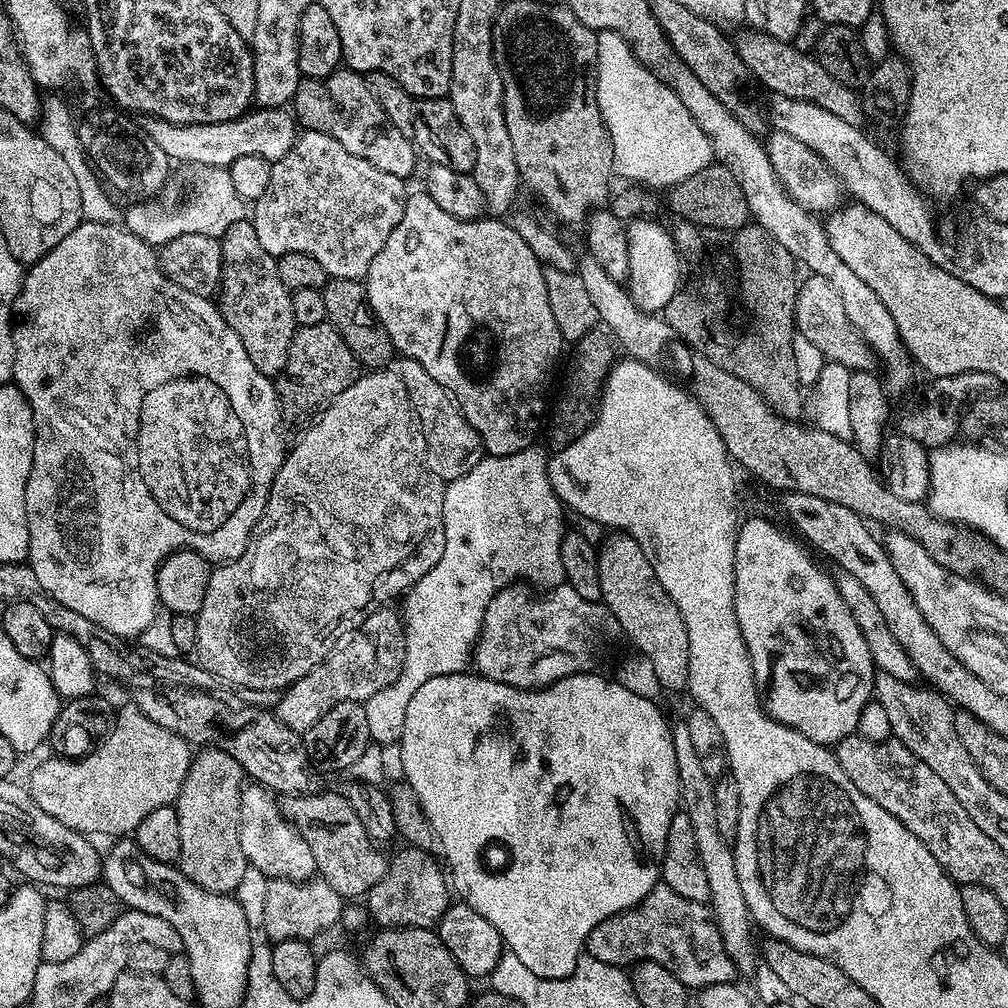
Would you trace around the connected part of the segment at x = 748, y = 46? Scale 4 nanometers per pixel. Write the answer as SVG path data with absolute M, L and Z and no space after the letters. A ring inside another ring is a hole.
M744 30L740 37L735 37L736 53L744 63L745 69L752 72L776 96L785 96L791 100L810 102L836 114L846 122L859 125L862 120L862 104L856 101L857 93L847 88L842 82L830 78L826 70L816 61L815 55L799 52L795 43L785 40L774 40L763 32Z

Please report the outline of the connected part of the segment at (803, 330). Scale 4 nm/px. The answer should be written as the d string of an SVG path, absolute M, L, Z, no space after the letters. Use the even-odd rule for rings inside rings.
M809 275L808 281L801 283L796 290L796 329L799 335L818 346L825 361L832 361L851 369L852 372L868 371L875 373L878 359L874 350L864 340L862 334L846 318L838 293L830 287L830 282L821 276Z

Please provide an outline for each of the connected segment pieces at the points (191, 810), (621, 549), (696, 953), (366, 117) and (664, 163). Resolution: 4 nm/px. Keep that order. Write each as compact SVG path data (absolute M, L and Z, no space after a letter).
M223 750L217 752L195 753L192 768L182 782L180 797L174 805L178 814L178 830L182 830L182 850L178 861L179 867L186 870L190 882L202 886L211 892L235 893L242 876L249 867L242 854L242 846L238 842L238 826L240 825L240 790L245 783L244 771L235 756Z
M619 530L613 531L609 536L612 537L598 548L598 578L602 582L600 600L608 613L615 618L619 631L628 635L632 648L650 660L661 689L668 691L669 688L672 692L683 693L688 686L690 670L690 638L686 634L686 622L682 622L682 614L678 606L674 606L670 594L662 590L662 582L658 582L654 566L650 566L650 558L642 554L642 546L638 546L634 538Z
M662 882L654 890L650 890L650 894L642 898L642 902L598 922L598 926L590 930L586 952L587 955L598 958L598 962L617 966L635 966L644 960L658 962L658 966L666 966L666 970L670 970L670 974L674 974L674 978L678 978L678 982L682 982L689 990L701 990L718 983L730 984L738 976L730 954L726 954L722 934L718 934L711 907L708 904L690 902L690 898L682 898L682 894L674 894L674 890L670 890L670 886Z
M337 70L325 80L301 79L294 101L294 115L301 129L330 134L330 138L342 142L350 154L366 158L366 162L378 166L378 170L386 170L386 174L408 178L416 168L418 152L409 133L398 130L390 118L386 118L374 94L366 90L361 73Z
M616 32L598 35L596 97L610 134L612 166L619 179L621 176L668 190L713 163L710 142L694 118L690 118L686 106L668 85L640 63L631 46Z

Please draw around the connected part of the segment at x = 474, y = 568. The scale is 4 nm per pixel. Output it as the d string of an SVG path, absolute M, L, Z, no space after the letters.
M533 446L518 450L518 454L505 456L485 455L462 478L445 483L442 498L442 522L446 534L446 546L442 546L442 558L413 588L409 588L402 597L402 619L406 654L404 665L394 682L384 690L378 690L372 698L364 701L366 726L370 726L370 741L373 745L383 746L399 741L406 726L406 706L414 698L424 683L430 678L446 674L458 674L465 671L472 661L476 640L480 636L480 627L486 614L486 606L494 594L498 594L509 584L527 582L547 590L563 583L562 554L560 543L566 531L564 525L565 509L560 499L554 494L548 477L548 460L545 449Z

